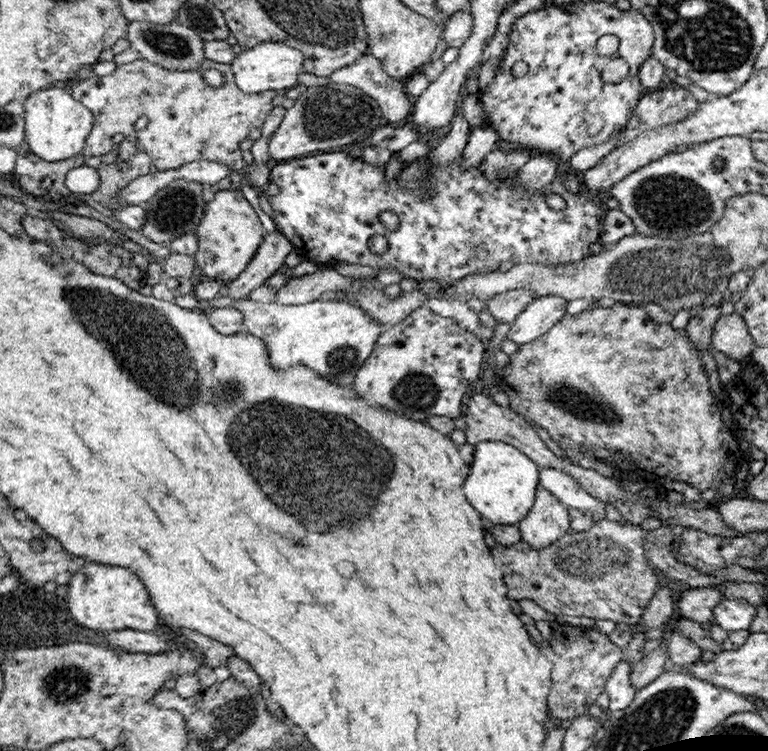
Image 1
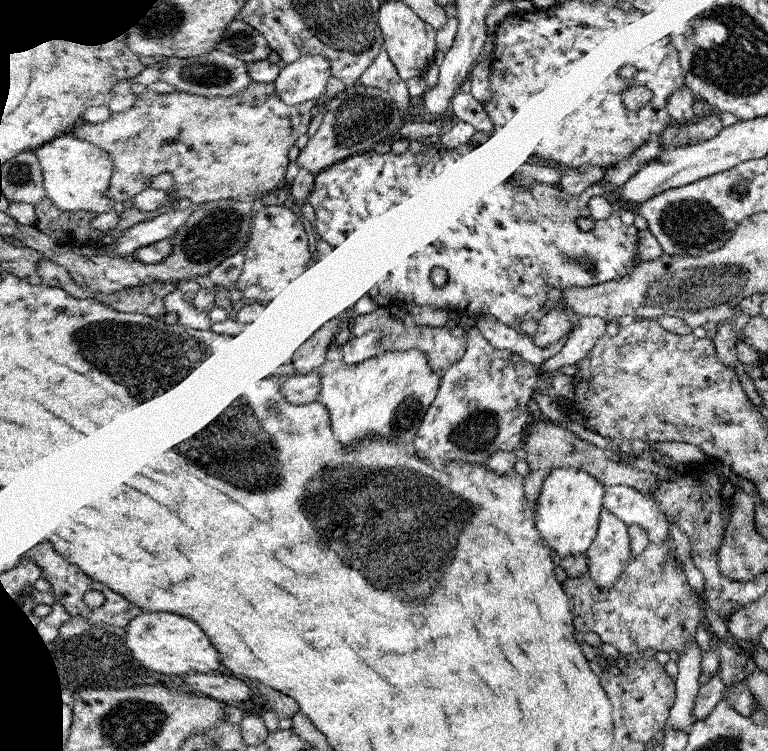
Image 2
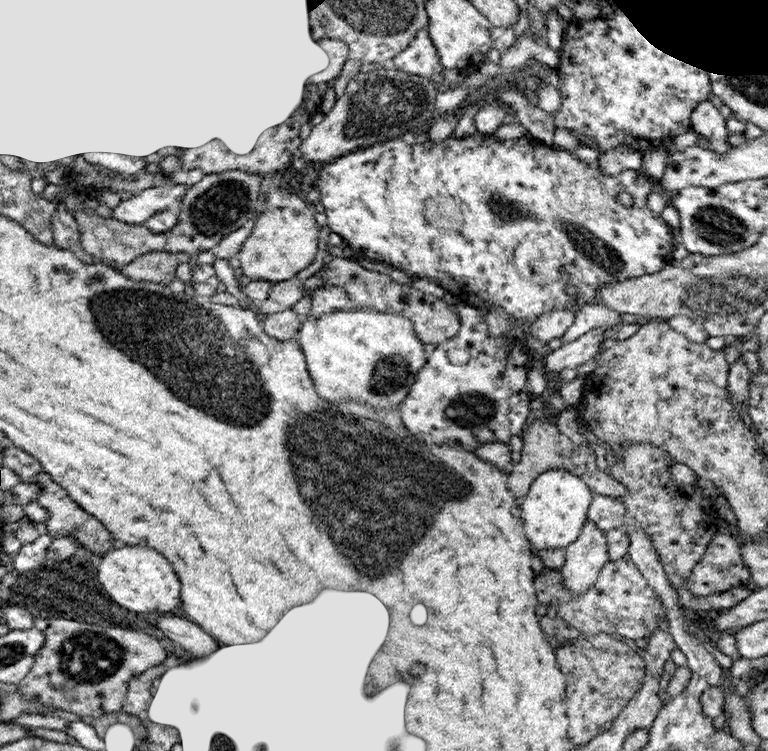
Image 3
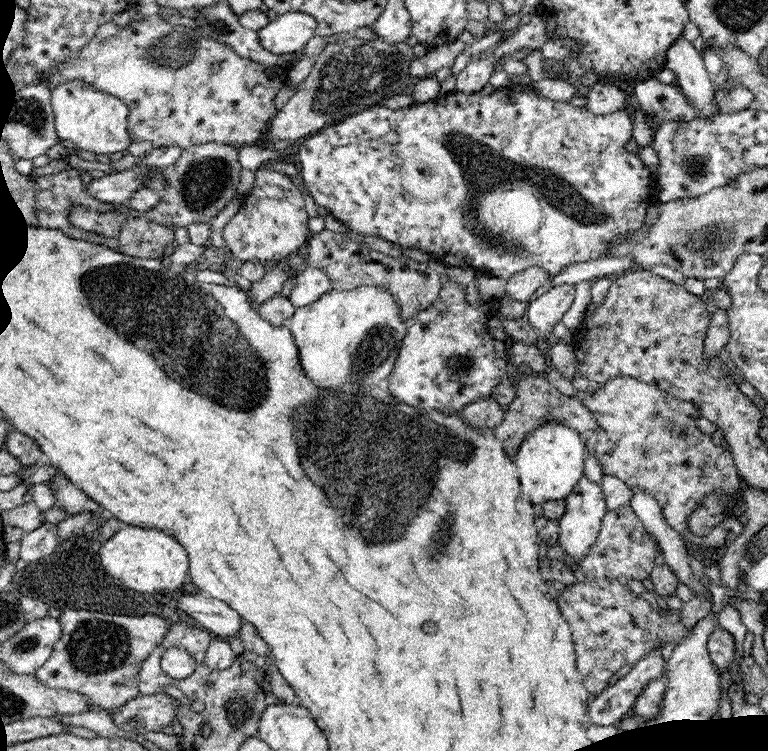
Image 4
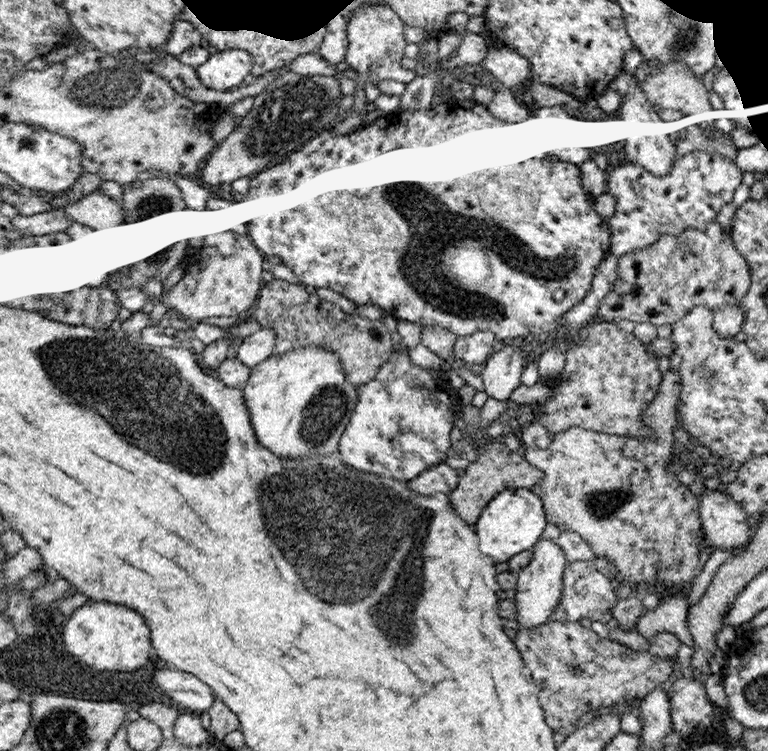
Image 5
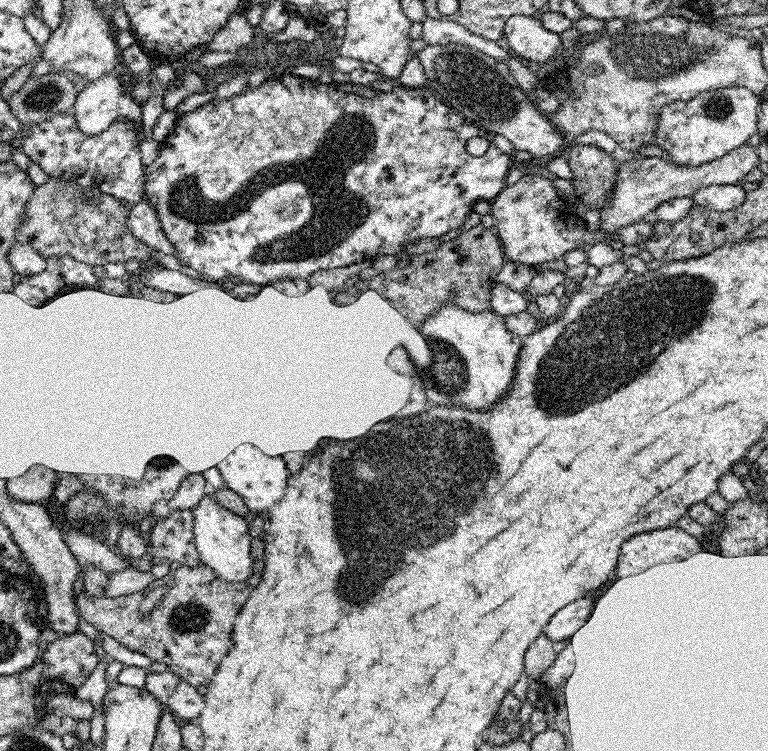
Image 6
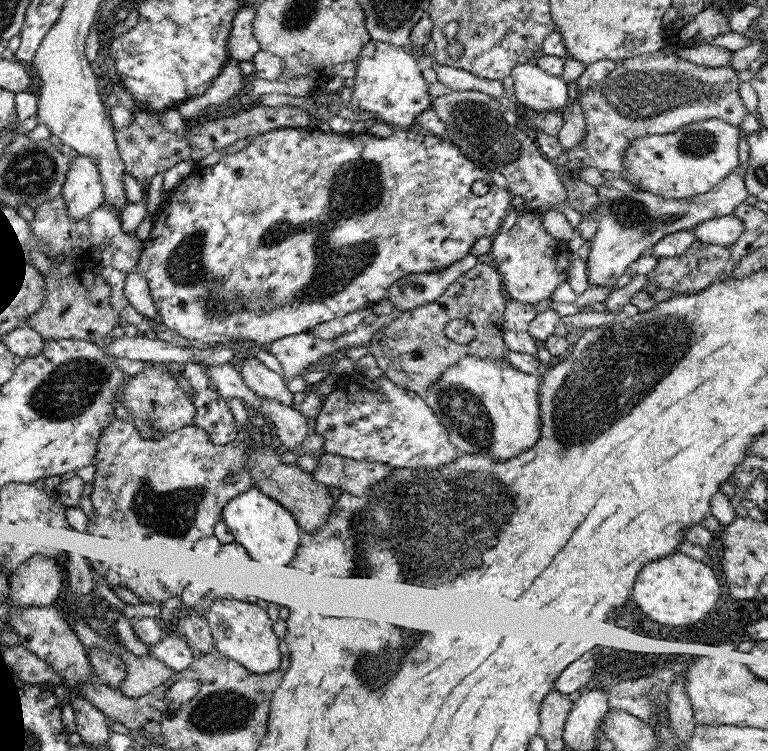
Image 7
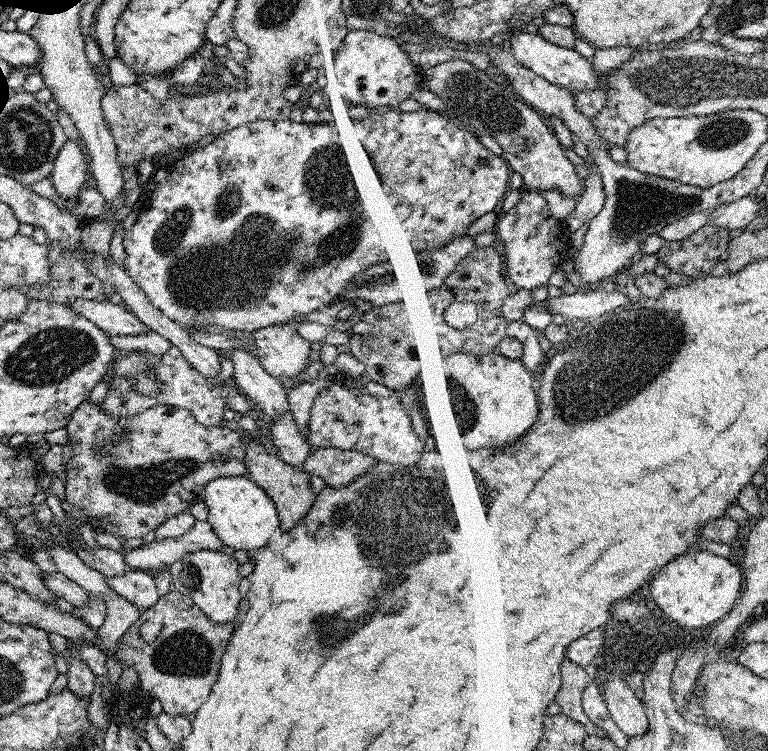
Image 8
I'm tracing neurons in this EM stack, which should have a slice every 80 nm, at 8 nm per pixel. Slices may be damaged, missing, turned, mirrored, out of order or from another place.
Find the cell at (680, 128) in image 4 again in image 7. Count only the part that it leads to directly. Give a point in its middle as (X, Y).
(99, 239)

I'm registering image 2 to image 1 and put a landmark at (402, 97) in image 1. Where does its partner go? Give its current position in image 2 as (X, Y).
(411, 98)

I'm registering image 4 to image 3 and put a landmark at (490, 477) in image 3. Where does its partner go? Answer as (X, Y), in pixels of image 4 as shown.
(483, 428)

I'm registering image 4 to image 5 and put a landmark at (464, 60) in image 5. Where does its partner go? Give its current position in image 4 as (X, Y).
(524, 42)

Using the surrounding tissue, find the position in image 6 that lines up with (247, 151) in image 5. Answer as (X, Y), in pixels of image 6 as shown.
(504, 115)

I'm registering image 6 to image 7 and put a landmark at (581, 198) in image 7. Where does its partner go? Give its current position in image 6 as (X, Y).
(586, 160)

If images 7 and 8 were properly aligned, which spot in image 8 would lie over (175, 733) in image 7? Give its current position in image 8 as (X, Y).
(144, 672)

